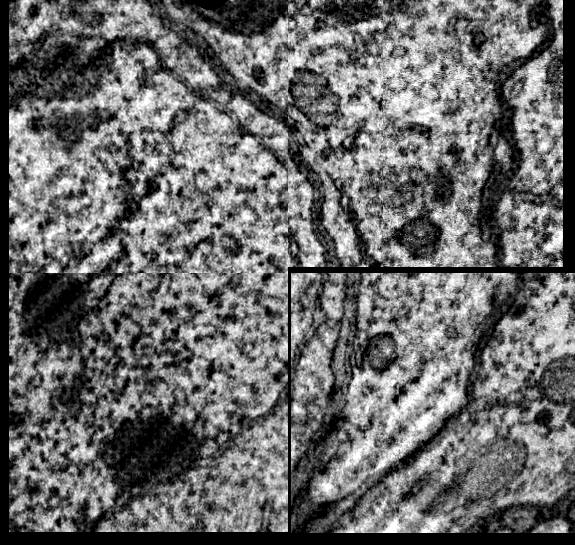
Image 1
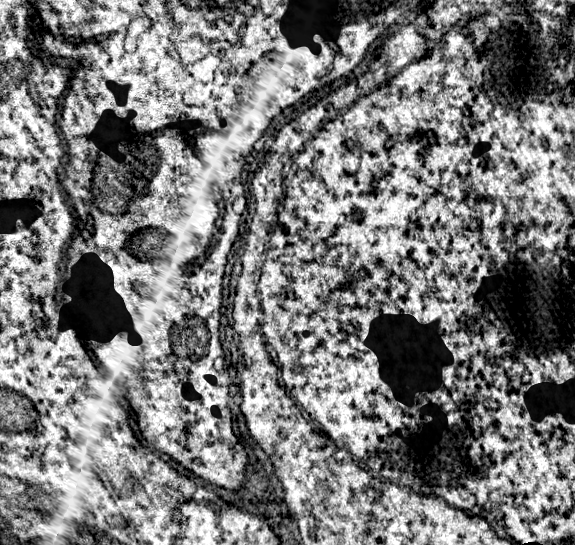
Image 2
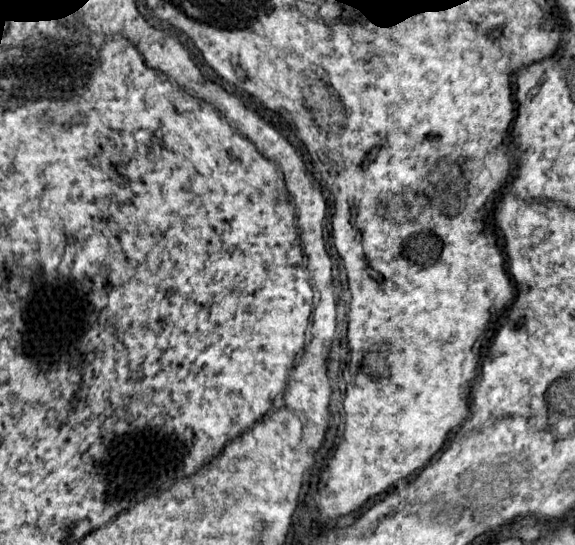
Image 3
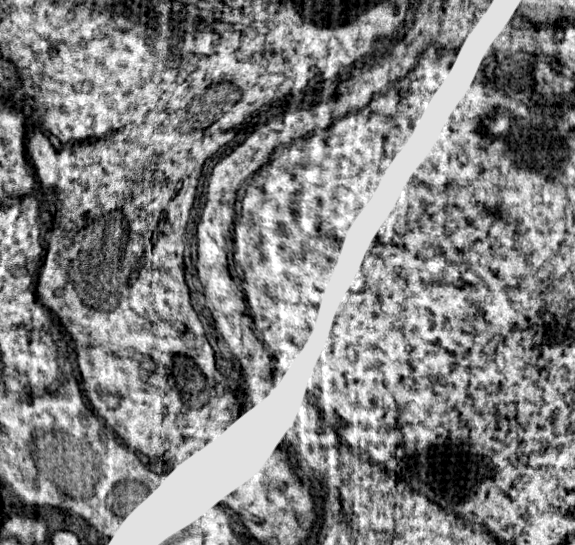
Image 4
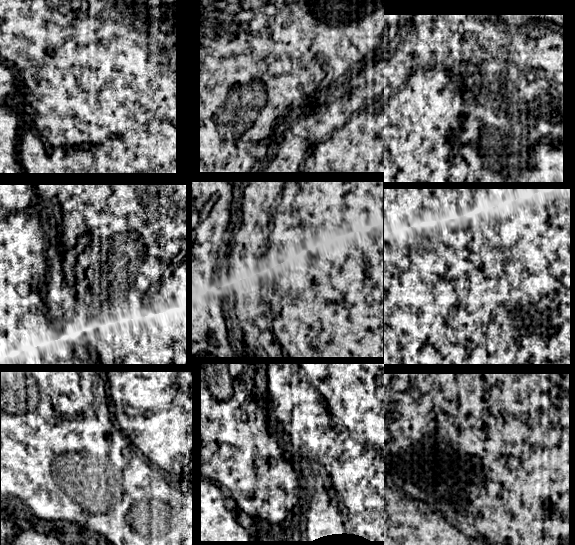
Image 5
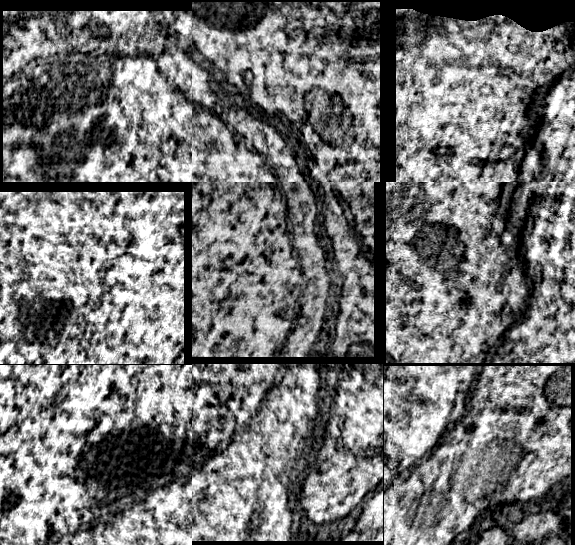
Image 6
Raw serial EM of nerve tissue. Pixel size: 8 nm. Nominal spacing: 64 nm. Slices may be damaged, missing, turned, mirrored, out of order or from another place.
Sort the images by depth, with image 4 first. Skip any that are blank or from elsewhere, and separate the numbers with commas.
4, 5, 6, 1, 3, 2

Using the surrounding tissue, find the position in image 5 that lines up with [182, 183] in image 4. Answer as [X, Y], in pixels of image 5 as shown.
[213, 205]

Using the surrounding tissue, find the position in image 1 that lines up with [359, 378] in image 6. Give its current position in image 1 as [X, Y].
[367, 374]

